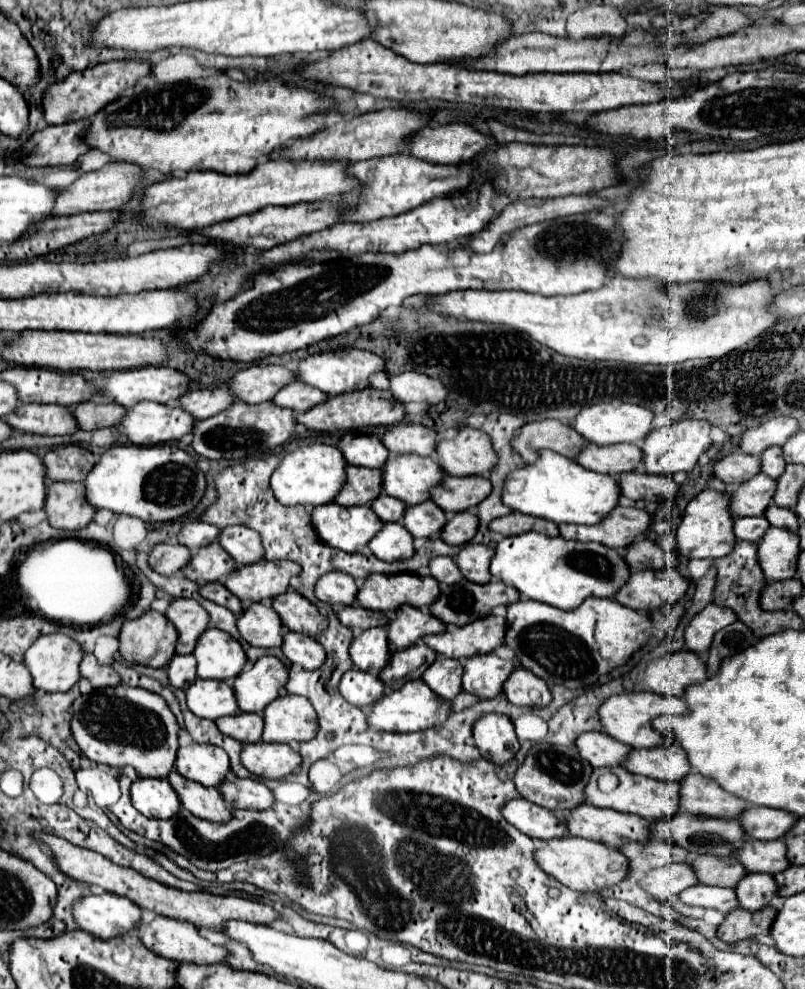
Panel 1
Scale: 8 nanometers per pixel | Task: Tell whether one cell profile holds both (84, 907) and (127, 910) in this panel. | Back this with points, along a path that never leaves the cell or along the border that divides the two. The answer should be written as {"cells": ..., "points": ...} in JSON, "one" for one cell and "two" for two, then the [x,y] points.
{"cells":"one","points":[[99,919]]}

